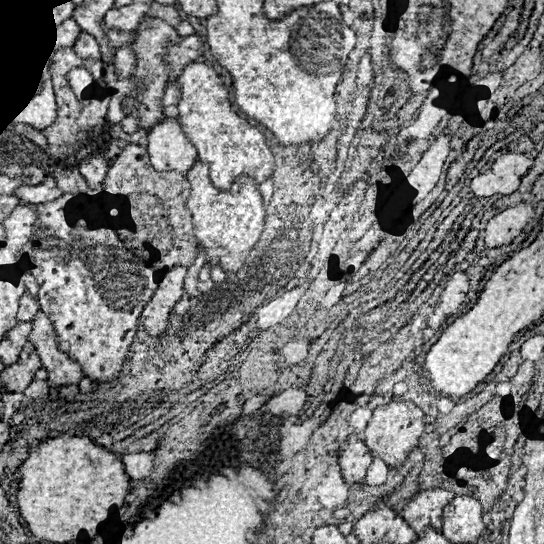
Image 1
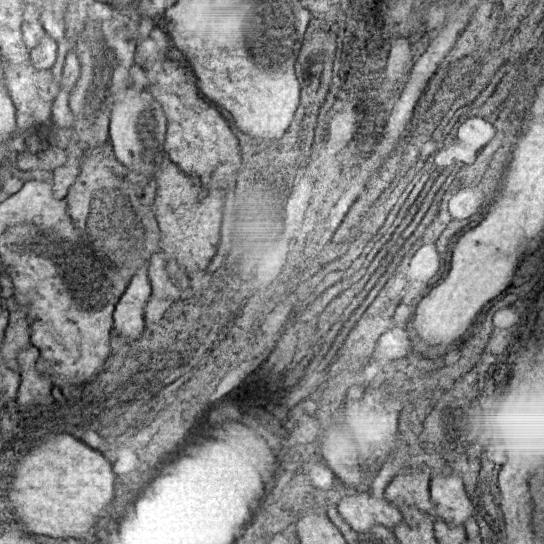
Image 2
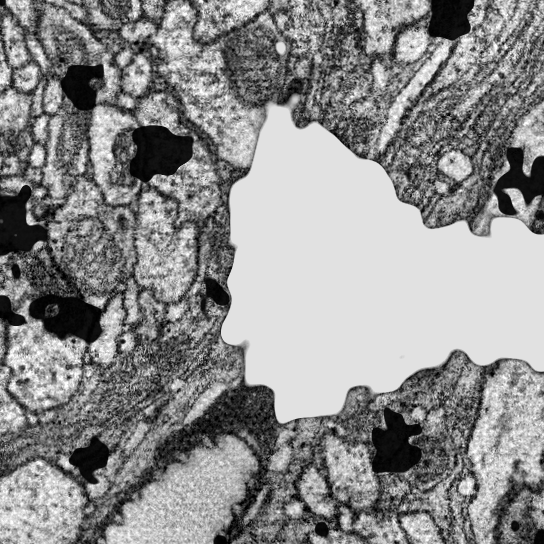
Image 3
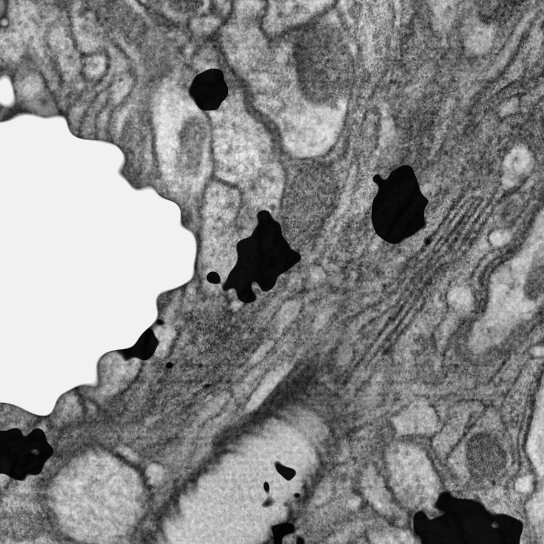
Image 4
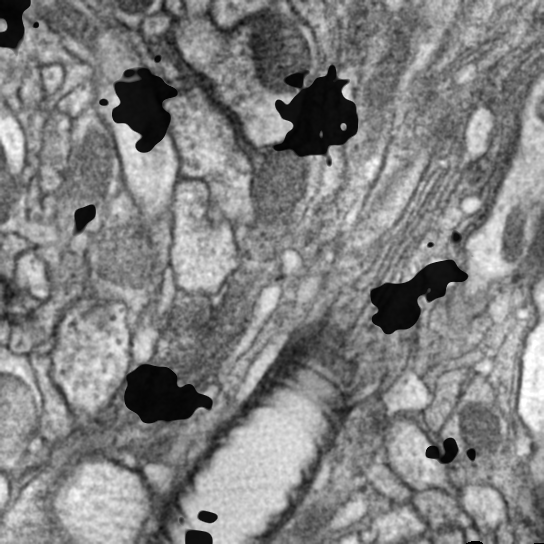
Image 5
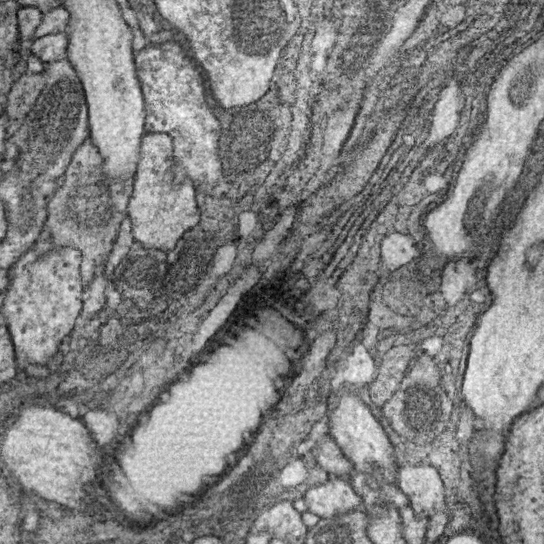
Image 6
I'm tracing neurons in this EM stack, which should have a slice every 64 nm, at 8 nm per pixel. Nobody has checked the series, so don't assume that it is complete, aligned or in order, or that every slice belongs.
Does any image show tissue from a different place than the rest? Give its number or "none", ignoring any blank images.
none

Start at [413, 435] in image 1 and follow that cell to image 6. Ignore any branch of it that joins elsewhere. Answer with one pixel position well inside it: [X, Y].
[363, 439]

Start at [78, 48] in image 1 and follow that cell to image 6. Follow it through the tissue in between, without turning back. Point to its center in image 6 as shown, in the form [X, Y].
[30, 20]

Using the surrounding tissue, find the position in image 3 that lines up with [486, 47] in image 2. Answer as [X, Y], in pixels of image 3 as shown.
[468, 81]

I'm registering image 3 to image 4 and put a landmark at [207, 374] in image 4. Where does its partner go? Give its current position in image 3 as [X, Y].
[147, 385]

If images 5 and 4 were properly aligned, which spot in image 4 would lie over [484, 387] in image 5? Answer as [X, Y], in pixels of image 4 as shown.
[494, 420]

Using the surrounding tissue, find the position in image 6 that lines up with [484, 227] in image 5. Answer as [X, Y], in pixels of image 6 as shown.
[445, 206]

